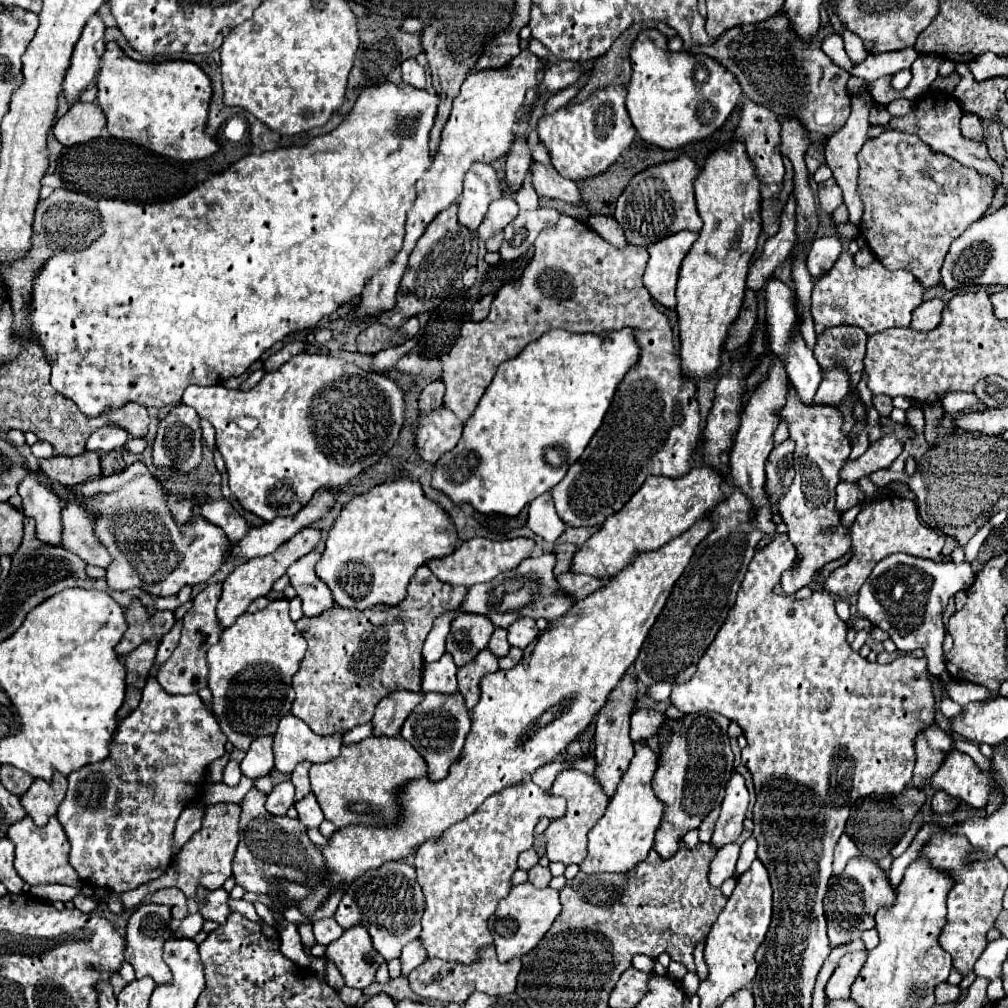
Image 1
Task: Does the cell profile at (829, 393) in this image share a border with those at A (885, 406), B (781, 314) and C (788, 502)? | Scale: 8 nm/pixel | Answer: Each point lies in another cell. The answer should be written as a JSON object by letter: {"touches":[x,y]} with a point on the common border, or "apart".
{"A":"apart","B":{"touches":[818,386]},"C":{"touches":[825,405]}}

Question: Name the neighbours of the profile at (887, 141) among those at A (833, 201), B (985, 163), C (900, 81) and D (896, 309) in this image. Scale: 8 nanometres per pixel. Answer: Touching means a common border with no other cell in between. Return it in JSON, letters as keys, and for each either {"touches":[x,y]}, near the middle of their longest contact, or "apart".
{"A":"apart","B":{"touches":[945,154]},"C":"apart","D":{"touches":[904,270]}}

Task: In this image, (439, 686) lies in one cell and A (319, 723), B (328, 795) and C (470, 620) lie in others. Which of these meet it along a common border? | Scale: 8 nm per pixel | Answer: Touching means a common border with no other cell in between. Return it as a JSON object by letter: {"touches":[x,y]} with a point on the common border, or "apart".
{"A":{"touches":[421,678]},"B":"apart","C":{"touches":[452,659]}}

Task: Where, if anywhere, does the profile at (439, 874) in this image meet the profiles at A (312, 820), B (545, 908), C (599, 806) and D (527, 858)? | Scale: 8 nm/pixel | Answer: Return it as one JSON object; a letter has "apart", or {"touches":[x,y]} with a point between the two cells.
{"A":"apart","B":{"touches":[494,913]},"C":{"touches":[565,804]},"D":{"touches":[519,854]}}

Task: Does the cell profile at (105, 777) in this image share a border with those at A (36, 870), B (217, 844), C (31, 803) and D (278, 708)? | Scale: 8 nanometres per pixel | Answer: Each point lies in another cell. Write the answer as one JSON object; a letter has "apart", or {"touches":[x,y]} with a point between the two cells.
{"A":{"touches":[69,849]},"B":{"touches":[168,869]},"C":{"touches":[64,795]},"D":{"touches":[218,724]}}

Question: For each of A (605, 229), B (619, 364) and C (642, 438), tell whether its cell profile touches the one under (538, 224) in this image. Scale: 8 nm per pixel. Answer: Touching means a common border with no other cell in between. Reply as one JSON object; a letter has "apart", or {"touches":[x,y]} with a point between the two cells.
{"A":"apart","B":"apart","C":{"touches":[546,228]}}

